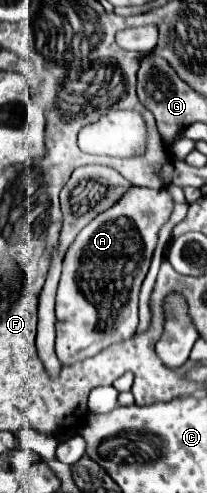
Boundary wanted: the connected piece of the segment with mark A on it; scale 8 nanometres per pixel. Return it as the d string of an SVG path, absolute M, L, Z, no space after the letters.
M133 187L129 189L111 209L97 215L89 225L81 229L77 239L69 245L63 259L63 273L57 289L57 357L63 365L83 361L97 355L115 341L129 339L139 325L137 303L139 289L149 271L151 255L157 243L159 227L169 219L173 209L173 199L165 189Z

